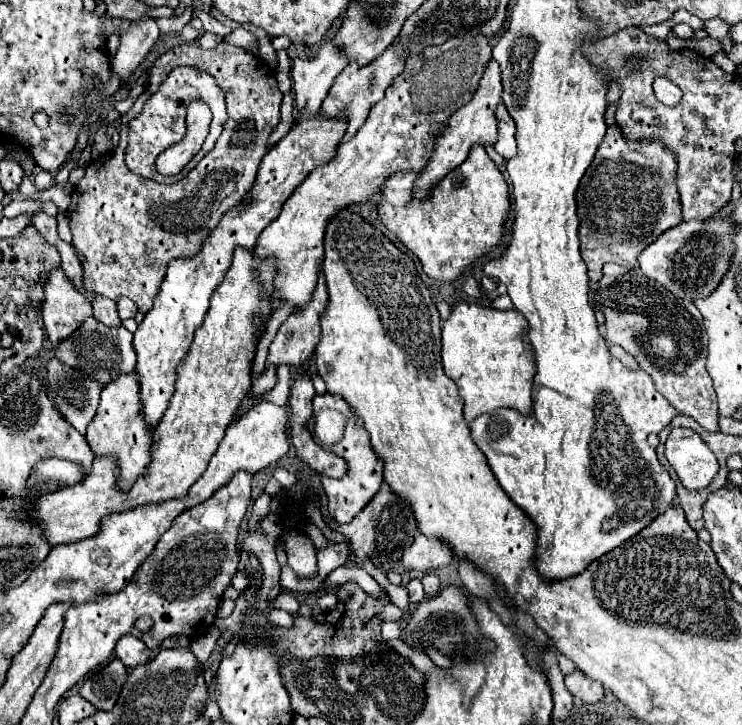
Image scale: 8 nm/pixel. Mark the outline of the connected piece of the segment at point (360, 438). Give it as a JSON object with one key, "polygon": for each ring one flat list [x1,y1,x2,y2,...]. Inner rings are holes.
{"polygon":[[321,394,313,398,313,412,319,412,321,408,333,408,337,412,341,412,343,416,347,416,347,428,343,434,343,440,337,442,329,449,337,455,343,457,345,462,349,464,347,474,341,480,333,480,333,478,321,478,325,493,328,496,328,508,331,516,339,522,339,524,347,524,353,520,353,516,371,500,371,496,375,496,375,492,379,492,379,486,383,482,383,464,381,460,375,456,375,452,369,446,369,436,367,432,361,428,359,420,355,420,351,416,349,404,335,394]]}

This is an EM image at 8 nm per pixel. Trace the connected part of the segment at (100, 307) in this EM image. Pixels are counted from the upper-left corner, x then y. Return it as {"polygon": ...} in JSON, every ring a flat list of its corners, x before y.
{"polygon":[[93,294,93,318,103,322,106,326,115,327,121,325,121,319,118,315,116,303,109,298,101,298]]}

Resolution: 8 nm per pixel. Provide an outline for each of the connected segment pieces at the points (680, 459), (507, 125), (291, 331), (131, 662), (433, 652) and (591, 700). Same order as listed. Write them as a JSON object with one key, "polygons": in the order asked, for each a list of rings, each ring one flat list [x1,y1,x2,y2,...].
{"polygons":[[[689,428,671,430,671,436,665,442,665,456,689,490,707,488,719,470,711,448,707,448,697,432,691,432]],[[505,104,497,106,497,120,499,120,499,138,495,142,495,150,505,158,517,156,517,144,515,144,515,122,511,120]],[[319,272,319,282,317,282,317,288,315,288,315,292,313,292,311,302,299,306,297,310,293,310,291,316,281,324,281,328,279,328,279,332,277,332,277,336,275,336,275,340,271,342,271,346,269,346,269,356,267,356,267,362,265,362,267,368,269,368,269,366,281,366,281,364,291,366,291,368,299,368,299,366,303,366,303,364,307,362,307,358,313,354,315,346,319,344,319,336,321,336,319,314,323,312,325,304,327,304,327,286,325,286,323,276,321,276,321,272]],[[123,636,117,646,115,646,115,656,127,666,127,668,135,668,139,664,145,664,151,656,149,648,139,642,135,636]],[[427,644,425,646,425,653,429,656,429,658,434,662,434,664,441,668,449,668,451,666,451,661,446,656,443,656,435,646,431,646,431,644]],[[575,670,565,678,565,684,569,692,577,698,581,698,585,704,595,704,603,698,603,686,595,680,589,680,583,672]]]}

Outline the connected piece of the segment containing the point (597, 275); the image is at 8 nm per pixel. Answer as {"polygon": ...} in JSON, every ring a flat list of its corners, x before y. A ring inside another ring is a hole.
{"polygon":[[609,126,607,134,597,148,597,154,581,178,577,188,577,216,579,216,579,240,581,256,589,270,589,280,601,280,603,264,615,262,623,268,637,268,637,254,655,240,661,232,681,222,681,204,675,184,677,160,659,140,631,142,625,140,617,126]]}

